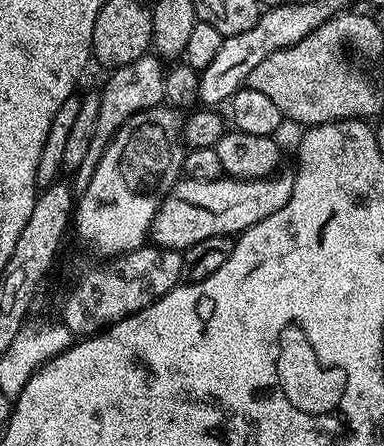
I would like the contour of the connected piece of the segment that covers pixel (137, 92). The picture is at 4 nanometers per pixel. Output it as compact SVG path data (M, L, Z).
M147 55L140 59L132 59L132 63L113 70L109 76L106 86L100 89L100 119L96 119L96 135L92 135L92 143L88 143L88 155L84 159L84 163L80 163L80 167L73 170L72 173L72 177L74 177L73 188L78 191L88 187L96 163L104 155L114 132L128 119L132 119L132 115L161 105L164 101L166 72L163 62L157 56Z

